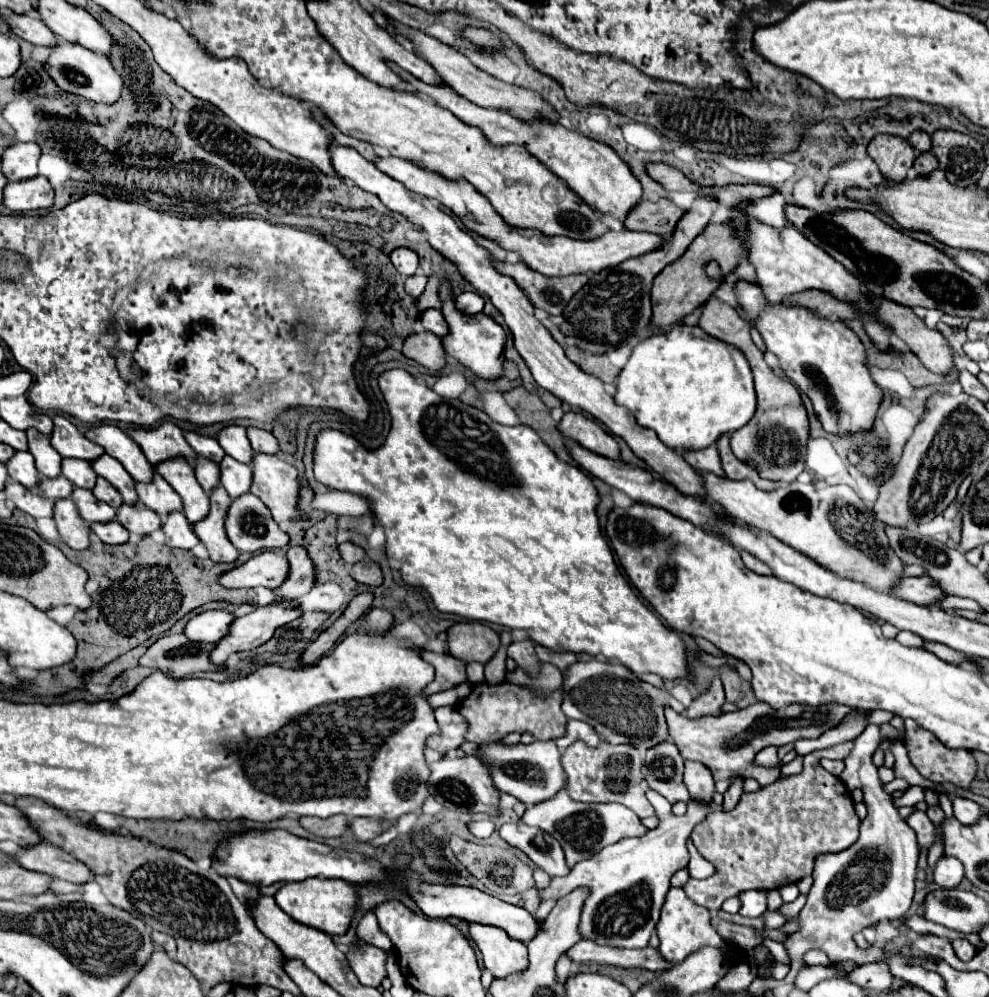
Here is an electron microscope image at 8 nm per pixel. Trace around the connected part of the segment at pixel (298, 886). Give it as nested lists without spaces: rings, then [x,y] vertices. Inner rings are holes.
[[[303,879],[303,881],[293,881],[285,883],[277,893],[275,893],[277,905],[295,921],[315,927],[319,931],[325,931],[327,935],[343,935],[351,923],[353,909],[355,909],[355,889],[343,879]]]

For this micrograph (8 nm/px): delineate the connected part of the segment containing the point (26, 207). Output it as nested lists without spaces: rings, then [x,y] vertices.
[[[41,175],[7,183],[7,187],[3,189],[3,205],[17,213],[47,209],[53,205],[53,187],[47,177]]]

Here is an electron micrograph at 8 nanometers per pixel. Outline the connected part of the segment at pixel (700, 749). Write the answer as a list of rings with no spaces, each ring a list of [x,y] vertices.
[[[755,703],[745,709],[737,709],[733,713],[707,715],[699,719],[689,719],[671,707],[665,707],[665,719],[669,729],[669,739],[677,745],[683,759],[701,761],[713,773],[713,779],[729,779],[735,775],[741,777],[757,777],[757,765],[747,763],[753,761],[755,755],[767,745],[787,745],[801,737],[819,737],[827,729],[833,729],[841,723],[841,719],[851,711],[845,705],[823,705],[823,707],[799,707],[791,705],[779,711],[773,711],[767,703]]]

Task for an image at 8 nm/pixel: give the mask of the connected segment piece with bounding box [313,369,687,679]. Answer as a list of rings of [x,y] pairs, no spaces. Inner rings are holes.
[[[389,369],[383,371],[377,379],[379,389],[385,397],[389,415],[391,415],[391,429],[379,449],[367,449],[363,443],[353,439],[351,435],[337,431],[337,429],[323,429],[315,437],[315,449],[313,449],[313,473],[315,481],[323,483],[329,489],[337,491],[347,491],[355,495],[363,495],[369,501],[373,519],[377,525],[383,527],[385,537],[387,537],[387,557],[401,561],[401,579],[403,583],[411,587],[421,587],[431,595],[433,605],[441,613],[455,613],[471,621],[487,621],[487,623],[497,623],[505,625],[511,629],[525,629],[529,637],[553,651],[573,651],[573,653],[589,653],[589,655],[603,655],[607,659],[619,659],[623,665],[627,665],[633,673],[655,673],[663,679],[677,679],[677,677],[687,677],[687,667],[685,667],[685,645],[683,641],[661,623],[661,619],[649,611],[643,601],[633,593],[625,577],[617,577],[617,565],[613,561],[611,549],[607,541],[601,535],[599,521],[595,515],[595,505],[599,503],[597,491],[589,479],[579,467],[563,463],[555,457],[555,453],[539,439],[539,435],[527,427],[527,425],[501,425],[489,419],[481,409],[465,405],[459,399],[443,399],[437,395],[433,389],[427,385],[419,383],[413,375],[409,375],[403,369]]]

